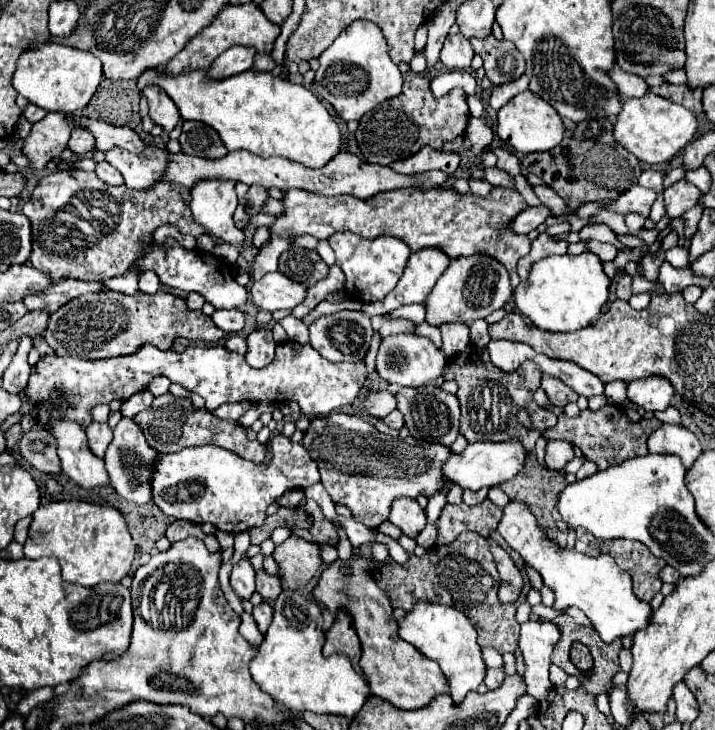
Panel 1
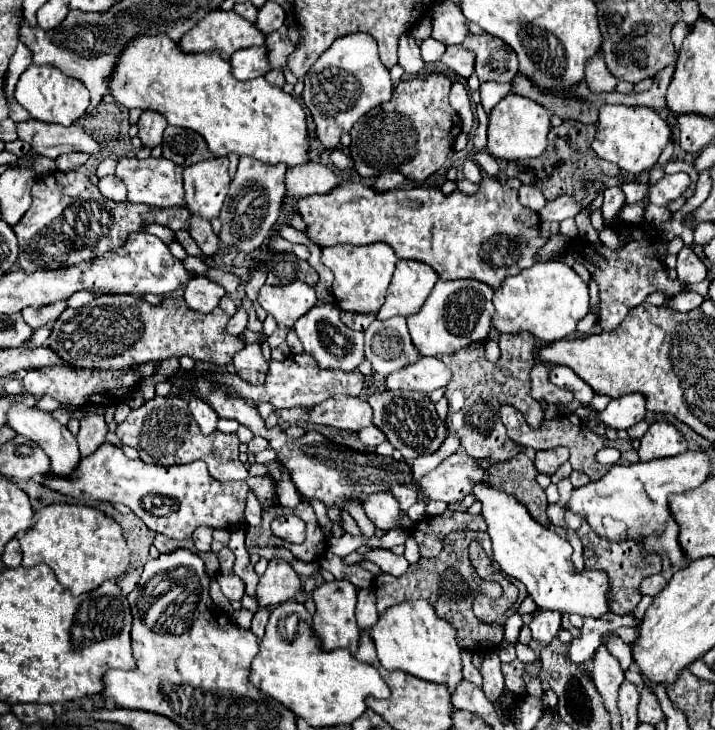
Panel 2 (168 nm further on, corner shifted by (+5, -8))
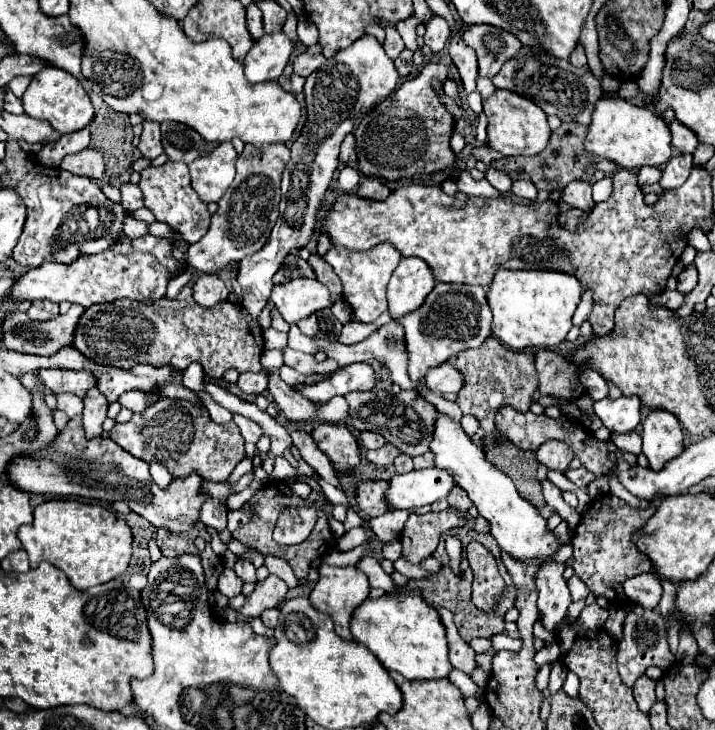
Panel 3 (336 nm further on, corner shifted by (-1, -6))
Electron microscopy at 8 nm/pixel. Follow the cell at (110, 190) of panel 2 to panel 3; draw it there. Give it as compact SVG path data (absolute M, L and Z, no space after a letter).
M123 183L119 191L121 191L121 205L127 211L135 211L135 209L143 207L143 195L141 195L141 189L137 185Z

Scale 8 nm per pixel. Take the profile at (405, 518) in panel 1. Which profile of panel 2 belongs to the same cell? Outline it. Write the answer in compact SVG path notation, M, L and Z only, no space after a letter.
M373 493L373 495L369 495L363 501L363 509L365 509L367 517L371 519L371 523L377 529L383 529L383 531L395 529L395 523L401 517L399 503L395 501L395 497L391 493Z

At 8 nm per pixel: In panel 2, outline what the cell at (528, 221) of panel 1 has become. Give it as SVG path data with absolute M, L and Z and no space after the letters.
M561 195L553 201L549 201L541 211L541 221L563 221L567 217L575 217L583 209L583 203L575 201L573 195Z

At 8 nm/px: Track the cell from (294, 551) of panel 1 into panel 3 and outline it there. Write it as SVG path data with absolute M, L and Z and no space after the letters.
M269 575L265 581L259 581L255 585L255 591L247 597L245 605L239 609L239 621L247 617L259 617L269 607L279 607L287 595L289 587L283 579L277 575Z

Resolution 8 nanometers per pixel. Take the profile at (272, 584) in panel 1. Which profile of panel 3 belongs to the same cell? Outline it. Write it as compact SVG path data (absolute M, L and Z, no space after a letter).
M237 561L235 563L235 573L245 581L245 583L255 583L257 577L255 577L255 565L251 561Z

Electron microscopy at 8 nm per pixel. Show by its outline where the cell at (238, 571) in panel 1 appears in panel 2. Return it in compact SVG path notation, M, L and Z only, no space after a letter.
M219 571L217 581L221 585L221 593L229 601L241 601L241 597L245 595L245 585L233 571Z

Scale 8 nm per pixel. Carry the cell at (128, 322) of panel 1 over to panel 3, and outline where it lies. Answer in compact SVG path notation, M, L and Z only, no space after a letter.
M185 285L175 299L149 303L117 299L115 303L87 307L79 317L73 347L99 365L115 365L121 369L131 369L137 363L187 369L189 363L197 361L209 377L219 379L229 369L241 373L261 371L259 357L263 351L263 329L241 305L223 301L211 309L203 309L193 301L191 285Z

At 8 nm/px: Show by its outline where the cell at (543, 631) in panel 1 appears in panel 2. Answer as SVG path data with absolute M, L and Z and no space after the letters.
M537 607L533 611L533 621L529 623L529 629L531 629L531 635L535 641L551 643L555 633L561 629L561 613Z

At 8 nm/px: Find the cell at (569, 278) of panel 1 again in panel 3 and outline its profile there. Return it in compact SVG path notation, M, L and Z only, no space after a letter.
M501 269L487 293L487 301L493 311L493 335L511 349L541 349L541 347L555 347L559 345L569 329L573 327L573 313L579 305L583 293L583 285L575 275L565 275L565 271L509 271Z

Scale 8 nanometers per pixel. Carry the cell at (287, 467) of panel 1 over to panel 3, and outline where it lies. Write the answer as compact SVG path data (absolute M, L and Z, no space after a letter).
M73 417L67 429L63 429L49 447L39 449L27 459L15 459L9 465L9 477L19 489L27 493L125 501L131 511L145 517L153 527L167 527L173 535L193 531L199 521L203 503L211 499L211 495L201 489L203 477L197 475L197 471L185 479L173 479L169 487L161 489L151 477L149 465L141 459L135 459L133 455L127 455L127 451L123 451L113 439L85 439L81 417Z

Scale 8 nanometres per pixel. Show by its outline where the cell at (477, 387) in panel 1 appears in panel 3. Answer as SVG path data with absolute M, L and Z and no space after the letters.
M489 337L479 349L461 351L457 357L451 357L449 363L457 367L463 375L463 387L457 393L457 405L463 415L475 415L479 421L479 429L483 431L481 445L495 447L505 437L495 431L495 413L503 405L511 405L515 409L531 409L533 395L537 391L537 371L535 371L535 353L531 351L511 351L503 347L495 337Z

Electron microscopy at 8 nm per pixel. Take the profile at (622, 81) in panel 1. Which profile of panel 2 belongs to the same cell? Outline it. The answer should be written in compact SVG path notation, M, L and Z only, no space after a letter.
M597 53L593 59L587 61L585 81L593 91L615 91L617 85L617 79L607 71L601 53Z

